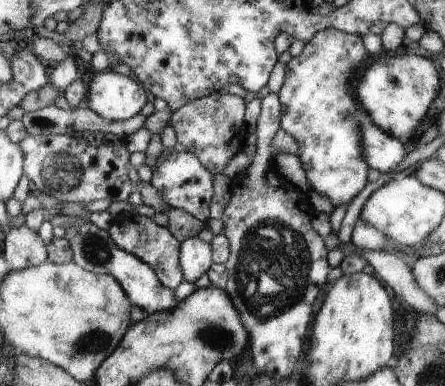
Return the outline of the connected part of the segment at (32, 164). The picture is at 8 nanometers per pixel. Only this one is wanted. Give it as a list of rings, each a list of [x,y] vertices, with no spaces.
[[[77,132],[46,136],[27,135],[19,141],[25,155],[24,175],[40,193],[65,202],[91,203],[96,200],[123,201],[133,185],[127,177],[130,154],[127,139],[101,132]]]

